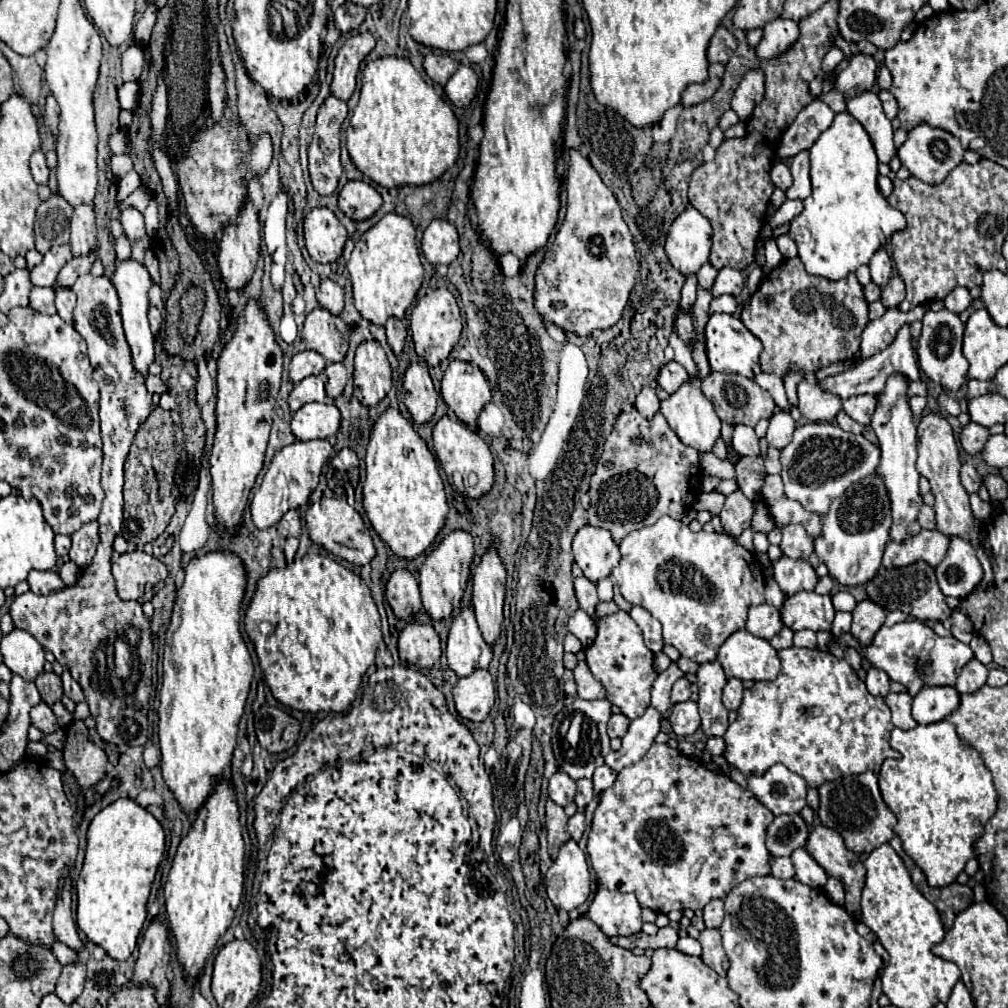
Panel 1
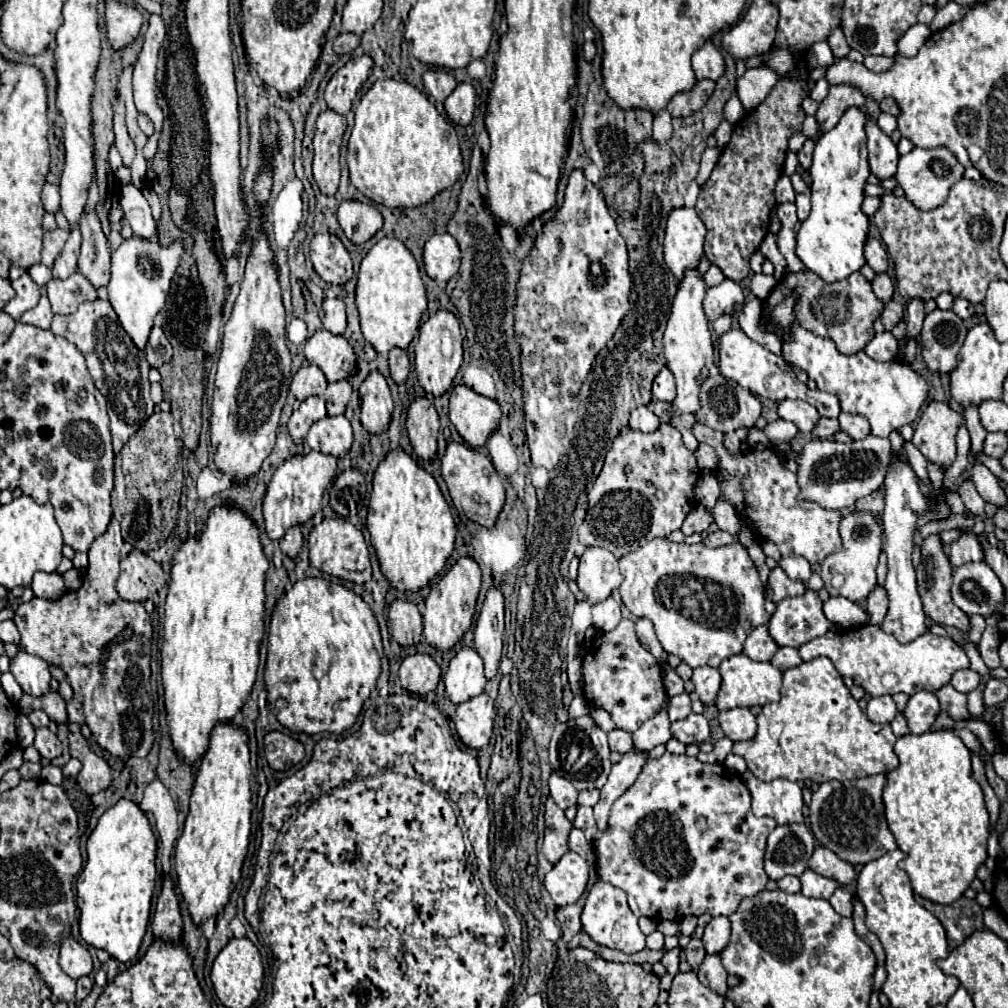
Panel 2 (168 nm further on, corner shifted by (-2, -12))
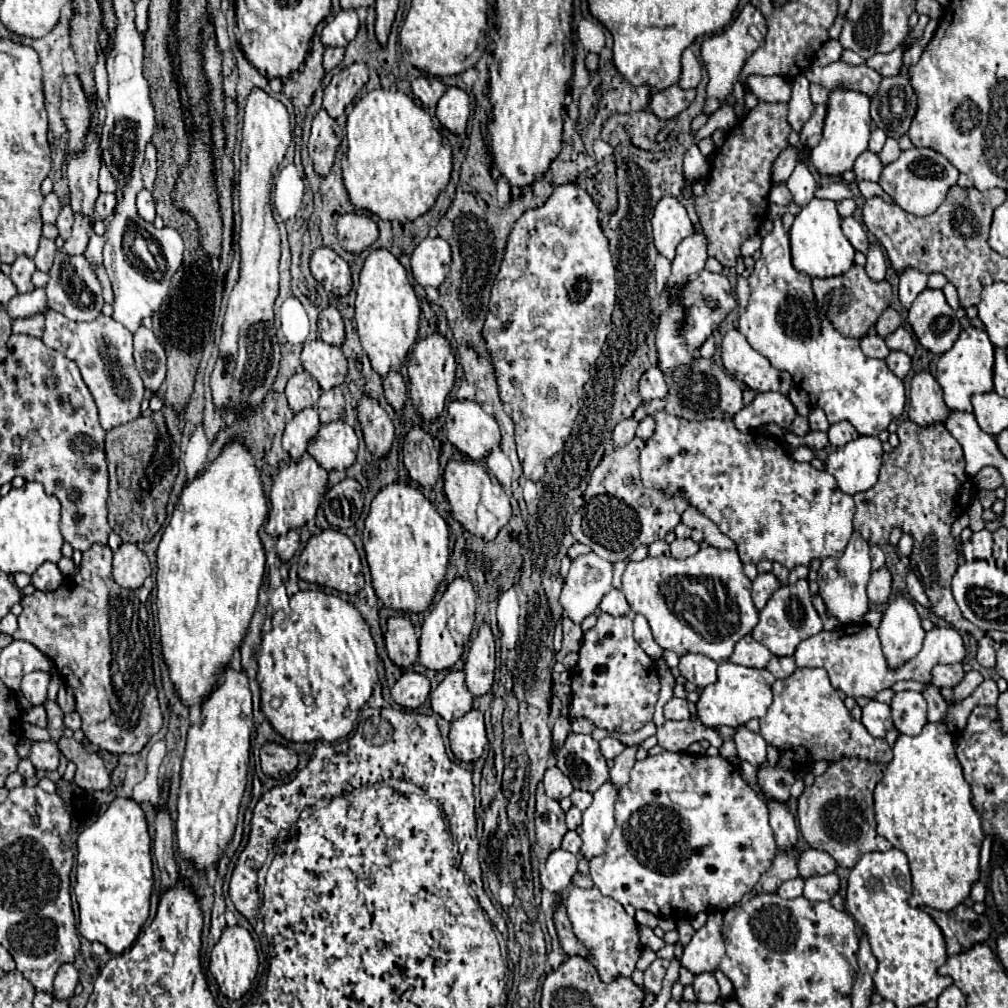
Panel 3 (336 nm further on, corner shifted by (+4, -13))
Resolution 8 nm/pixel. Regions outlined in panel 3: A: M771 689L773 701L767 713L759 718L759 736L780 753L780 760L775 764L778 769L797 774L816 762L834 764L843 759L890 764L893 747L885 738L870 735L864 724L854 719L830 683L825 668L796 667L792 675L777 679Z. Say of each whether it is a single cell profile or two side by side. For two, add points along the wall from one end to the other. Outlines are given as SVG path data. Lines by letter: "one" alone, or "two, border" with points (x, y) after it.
A: one

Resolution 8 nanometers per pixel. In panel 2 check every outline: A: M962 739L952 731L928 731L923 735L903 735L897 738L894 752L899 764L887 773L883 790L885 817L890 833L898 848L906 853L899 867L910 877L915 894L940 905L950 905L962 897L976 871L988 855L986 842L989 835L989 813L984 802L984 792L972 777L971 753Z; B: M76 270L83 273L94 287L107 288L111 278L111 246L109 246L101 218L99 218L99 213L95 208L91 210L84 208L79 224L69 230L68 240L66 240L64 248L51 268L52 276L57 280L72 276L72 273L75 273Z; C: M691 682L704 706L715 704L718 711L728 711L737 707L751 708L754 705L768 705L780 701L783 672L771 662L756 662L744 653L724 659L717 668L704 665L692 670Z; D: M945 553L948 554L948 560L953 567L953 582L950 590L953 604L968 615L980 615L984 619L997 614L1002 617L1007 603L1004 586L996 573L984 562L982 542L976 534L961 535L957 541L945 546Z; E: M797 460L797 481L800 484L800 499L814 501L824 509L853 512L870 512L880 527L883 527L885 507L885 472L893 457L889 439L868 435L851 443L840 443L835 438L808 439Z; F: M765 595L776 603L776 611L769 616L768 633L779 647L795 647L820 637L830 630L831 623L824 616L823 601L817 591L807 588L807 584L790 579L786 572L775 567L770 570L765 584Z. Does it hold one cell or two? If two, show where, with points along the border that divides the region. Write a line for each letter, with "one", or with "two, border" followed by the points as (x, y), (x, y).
A: one
B: two, border (79, 225), (81, 242), (76, 265), (77, 269)
C: two, border (717, 667), (721, 680), (715, 695), (715, 703)
D: two, border (983, 560), (965, 562), (953, 568)
E: two, border (882, 486), (866, 496), (860, 497), (852, 505), (851, 509)
F: two, border (807, 588), (801, 594), (788, 596), (776, 604)

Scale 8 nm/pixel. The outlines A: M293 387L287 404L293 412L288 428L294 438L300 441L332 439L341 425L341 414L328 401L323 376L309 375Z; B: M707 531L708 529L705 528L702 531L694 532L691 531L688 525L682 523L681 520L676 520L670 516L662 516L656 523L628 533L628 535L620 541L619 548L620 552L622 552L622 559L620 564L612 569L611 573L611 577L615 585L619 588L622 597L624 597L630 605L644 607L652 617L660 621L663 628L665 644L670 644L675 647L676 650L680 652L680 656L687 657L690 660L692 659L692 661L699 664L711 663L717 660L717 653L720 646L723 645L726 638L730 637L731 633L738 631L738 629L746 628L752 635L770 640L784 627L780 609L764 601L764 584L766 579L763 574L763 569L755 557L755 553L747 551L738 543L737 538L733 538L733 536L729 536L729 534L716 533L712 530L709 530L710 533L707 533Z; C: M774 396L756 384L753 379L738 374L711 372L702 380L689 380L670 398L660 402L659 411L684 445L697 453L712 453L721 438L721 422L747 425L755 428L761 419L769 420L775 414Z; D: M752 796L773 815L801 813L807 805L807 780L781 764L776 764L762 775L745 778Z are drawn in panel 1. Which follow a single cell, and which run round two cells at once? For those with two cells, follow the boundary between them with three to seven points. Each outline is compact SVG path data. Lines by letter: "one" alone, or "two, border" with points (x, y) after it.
A: two, border (327, 401), (305, 402), (293, 412)
B: two, border (765, 602), (752, 605), (746, 611), (745, 627)
C: two, border (701, 380), (701, 392), (712, 405), (715, 414), (721, 421)
D: one

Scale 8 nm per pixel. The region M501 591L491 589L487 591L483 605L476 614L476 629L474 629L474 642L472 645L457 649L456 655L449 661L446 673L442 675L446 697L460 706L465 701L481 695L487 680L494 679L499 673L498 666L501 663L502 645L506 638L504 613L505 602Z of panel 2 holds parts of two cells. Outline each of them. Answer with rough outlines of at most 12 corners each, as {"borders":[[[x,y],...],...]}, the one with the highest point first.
{"borders":[[[488,590],[476,614],[471,646],[486,680],[499,673],[504,600]],[[474,647],[457,649],[442,677],[460,706],[484,692],[484,663]]]}

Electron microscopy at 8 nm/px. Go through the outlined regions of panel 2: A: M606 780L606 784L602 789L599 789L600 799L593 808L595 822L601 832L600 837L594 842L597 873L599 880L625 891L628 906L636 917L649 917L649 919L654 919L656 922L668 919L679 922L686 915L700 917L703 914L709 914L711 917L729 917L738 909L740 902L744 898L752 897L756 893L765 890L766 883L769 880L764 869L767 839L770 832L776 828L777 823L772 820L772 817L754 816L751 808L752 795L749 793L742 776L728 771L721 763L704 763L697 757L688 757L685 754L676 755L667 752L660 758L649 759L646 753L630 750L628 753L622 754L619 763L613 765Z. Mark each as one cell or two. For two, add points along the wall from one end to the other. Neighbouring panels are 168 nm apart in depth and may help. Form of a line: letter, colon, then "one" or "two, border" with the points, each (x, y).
A: two, border (648, 758), (643, 763), (633, 783), (611, 805), (608, 827), (601, 832)

